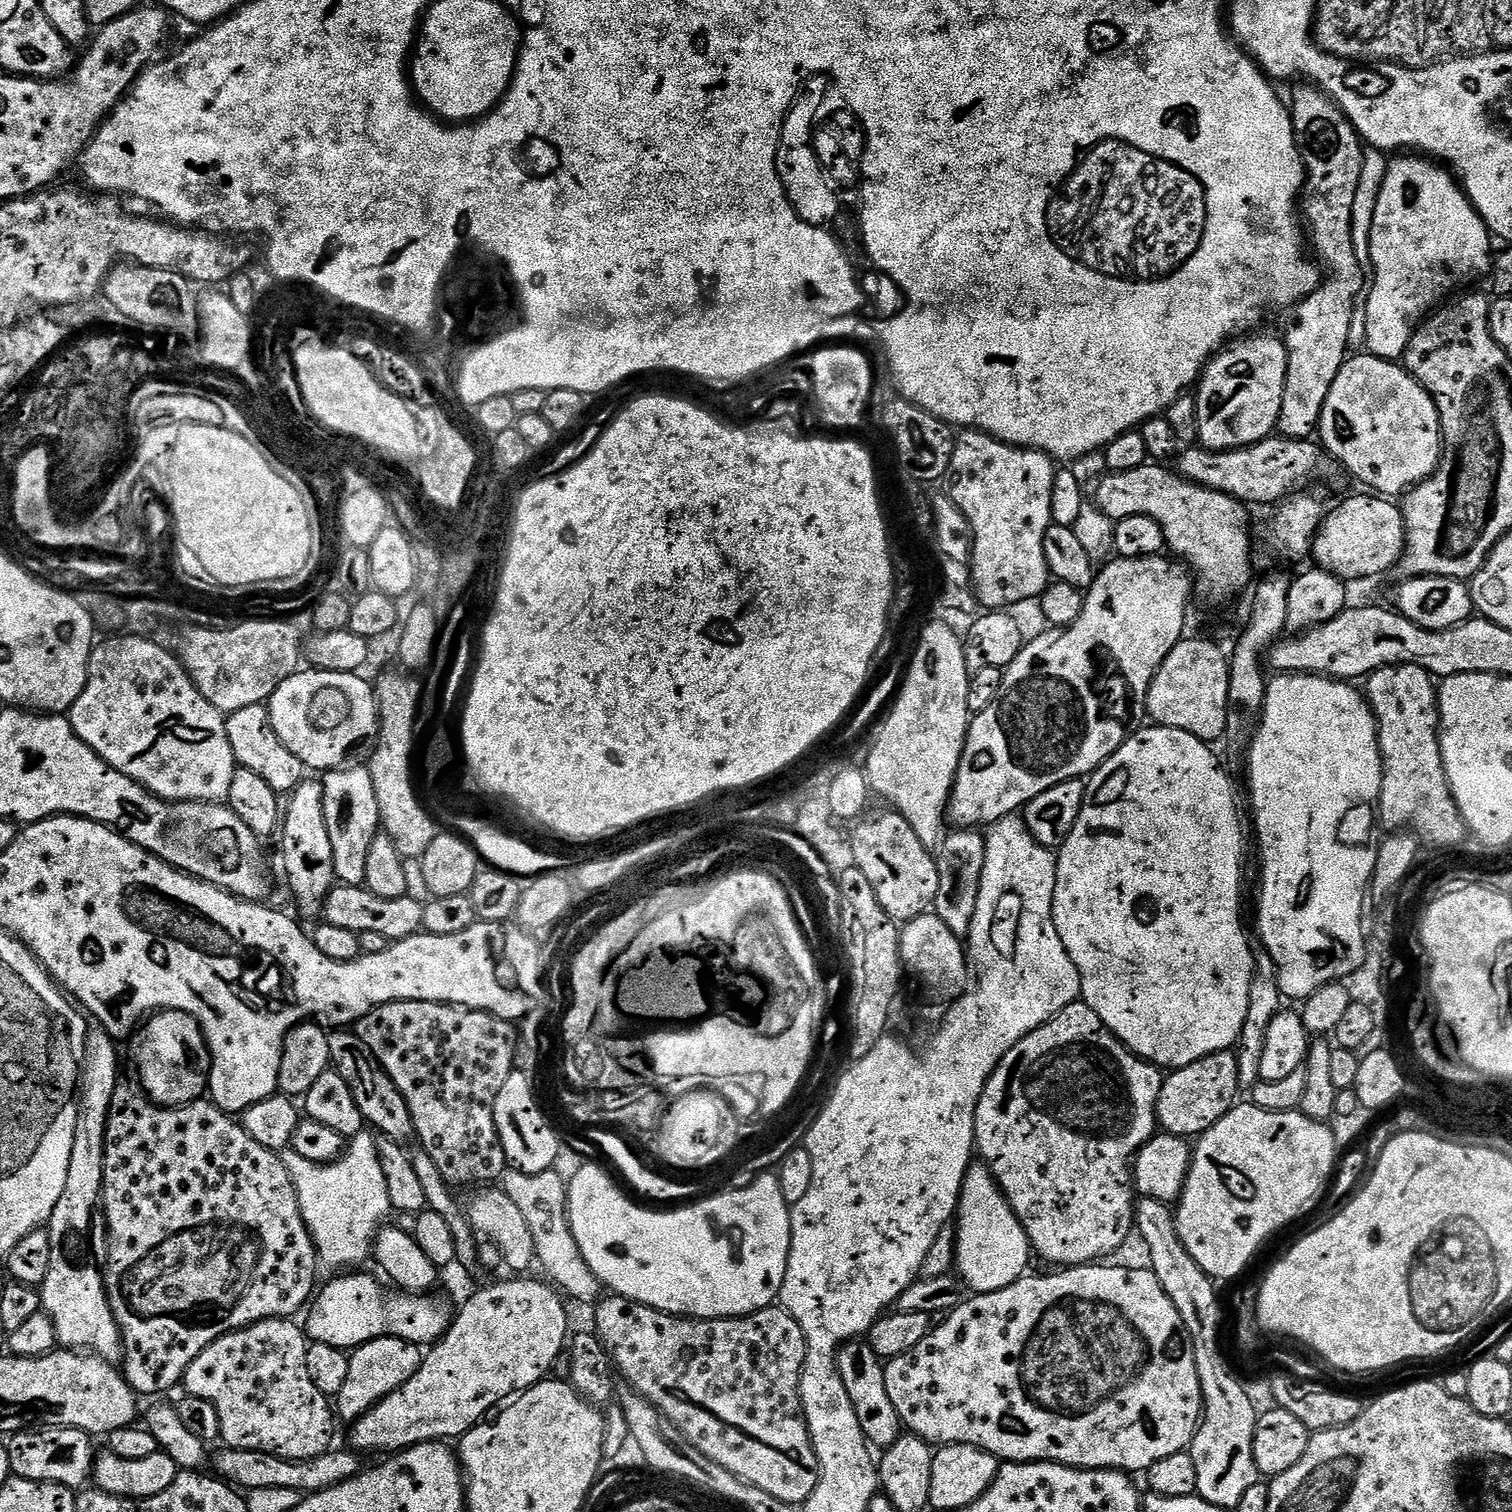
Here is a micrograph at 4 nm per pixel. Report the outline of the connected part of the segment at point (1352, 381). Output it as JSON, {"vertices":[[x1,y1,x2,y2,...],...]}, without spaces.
{"vertices":[[1371,354,1363,355,1349,355,1342,370,1338,370,1338,378,1334,378,1334,386,1330,386,1330,394,1326,394,1326,402,1322,406,1318,440,1347,475,1349,472,1368,487,1365,489,1385,498,1396,498,1396,495,1407,493,1409,488,1415,488,1433,476,1440,467,1442,441,1438,406,1407,368]]}

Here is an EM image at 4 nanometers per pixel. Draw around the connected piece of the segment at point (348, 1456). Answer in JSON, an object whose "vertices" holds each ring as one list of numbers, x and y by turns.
{"vertices":[[221,1447,216,1456,215,1475,219,1479,240,1490,294,1490,301,1494,321,1492,330,1486,338,1486,350,1478,354,1478,362,1470,361,1457,355,1451,336,1452,329,1450,309,1460,287,1460,274,1454,266,1454,258,1450,242,1450,241,1448]]}

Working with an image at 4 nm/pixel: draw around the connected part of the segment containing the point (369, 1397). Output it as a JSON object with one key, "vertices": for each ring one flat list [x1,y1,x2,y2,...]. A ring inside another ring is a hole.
{"vertices":[[383,1336,361,1344,349,1355,350,1370,346,1374,346,1382,334,1398,335,1415,339,1419,341,1416,342,1419,348,1420,347,1422,362,1418,362,1414,366,1414,378,1402,382,1402,382,1398,394,1394,394,1390,410,1382,410,1378,414,1378,414,1374,420,1368,421,1359,421,1345,411,1344,402,1338]]}

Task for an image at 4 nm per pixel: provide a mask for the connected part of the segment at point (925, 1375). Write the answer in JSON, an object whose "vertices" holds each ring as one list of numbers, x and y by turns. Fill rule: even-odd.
{"vertices":[[1103,1263,1094,1264,1077,1264,1075,1266,1065,1267,1063,1270,1052,1270,1049,1276,1032,1276,1033,1274,1025,1274,1019,1280,1015,1280,1010,1286,1006,1286,1002,1290,994,1290,993,1292,982,1292,973,1295,971,1298,965,1299,957,1308,952,1309,943,1317,944,1320,940,1325,933,1327,926,1338,922,1338,922,1342,918,1342,918,1346,914,1346,914,1350,910,1350,906,1354,902,1354,898,1358,887,1361,884,1364,886,1391,890,1401,894,1404,894,1409,901,1418,903,1427,907,1429,911,1435,919,1436,922,1440,927,1440,933,1446,943,1446,946,1444,969,1444,975,1448,986,1450,990,1455,996,1457,1000,1462,1035,1462,1037,1460,1050,1460,1057,1464,1065,1464,1071,1468,1115,1468,1123,1470,1129,1474,1147,1473,1150,1466,1154,1466,1154,1462,1158,1462,1158,1458,1170,1458,1170,1454,1178,1454,1185,1451,1191,1445,1192,1439,1196,1437,1196,1430,1200,1427,1200,1421,1204,1414,1204,1395,1202,1394,1202,1386,1200,1385,1200,1375,1196,1369,1196,1359,1194,1358,1194,1346,1192,1339,1188,1336,1186,1326,1182,1322,1182,1318,1178,1314,1178,1310,1174,1306,1174,1302,1170,1302,1170,1298,1166,1294,1166,1290,1162,1290,1162,1282,1158,1282,1158,1278,1153,1274,1151,1267,1144,1268,1104,1268]]}

